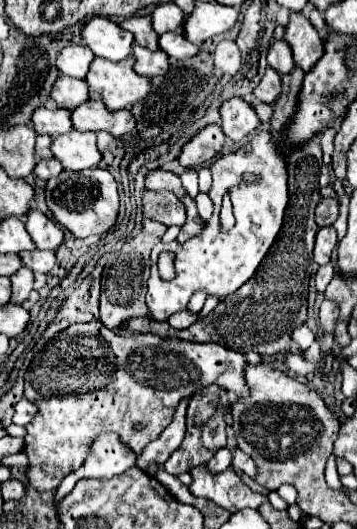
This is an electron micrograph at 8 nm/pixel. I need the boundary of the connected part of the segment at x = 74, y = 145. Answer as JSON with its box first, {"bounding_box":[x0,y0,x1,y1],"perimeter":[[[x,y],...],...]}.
{"bounding_box":[52,129,102,171],"perimeter":[[[76,129],[54,137],[52,153],[64,165],[64,169],[70,171],[98,167],[98,163],[102,161],[102,153],[96,145],[96,133],[80,133]]]}

